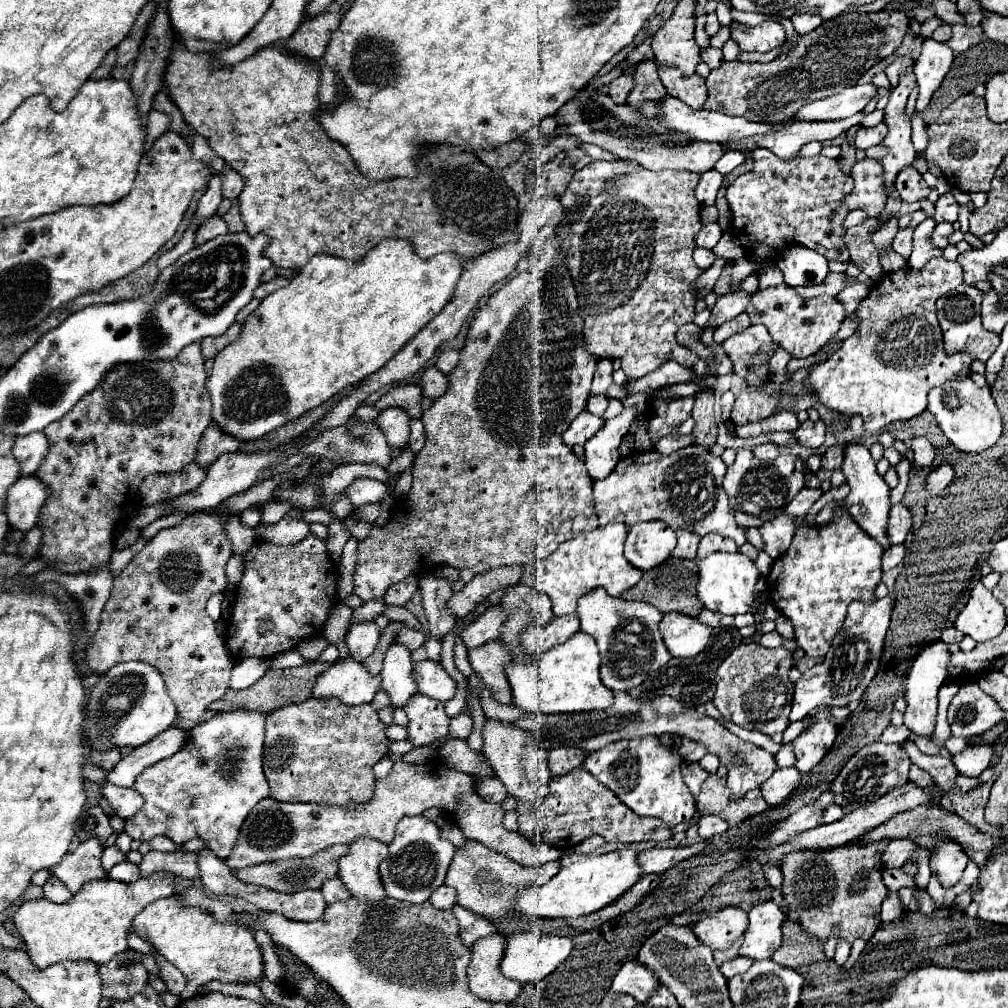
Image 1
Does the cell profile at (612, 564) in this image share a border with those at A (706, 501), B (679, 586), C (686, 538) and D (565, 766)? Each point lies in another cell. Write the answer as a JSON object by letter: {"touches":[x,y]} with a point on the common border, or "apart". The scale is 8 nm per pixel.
{"A":{"touches":[614,520]},"B":{"touches":[634,585]},"C":"apart","D":"apart"}

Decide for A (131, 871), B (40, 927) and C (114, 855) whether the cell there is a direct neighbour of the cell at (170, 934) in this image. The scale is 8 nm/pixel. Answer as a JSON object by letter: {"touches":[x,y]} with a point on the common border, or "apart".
{"A":"apart","B":{"touches":[148,905]},"C":"apart"}

